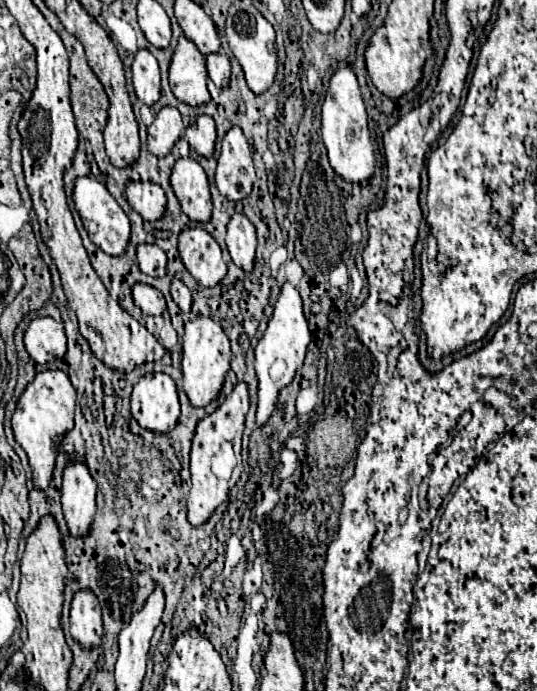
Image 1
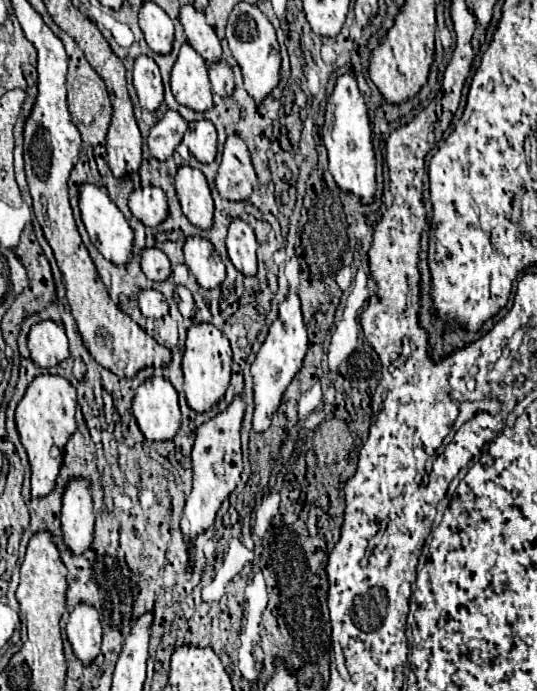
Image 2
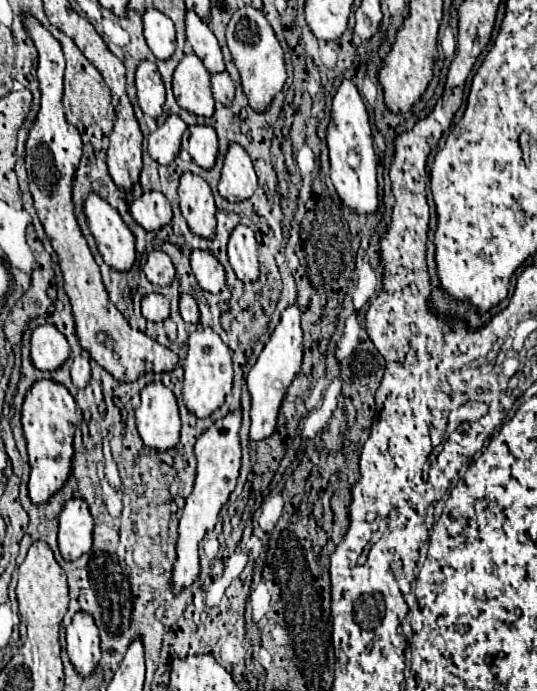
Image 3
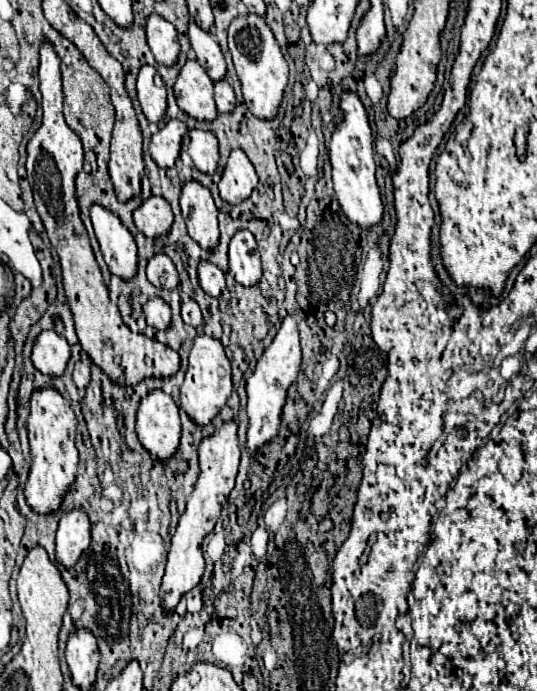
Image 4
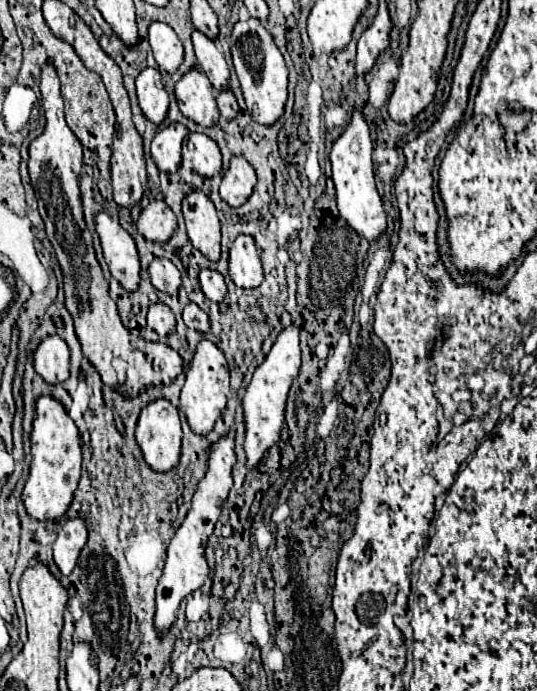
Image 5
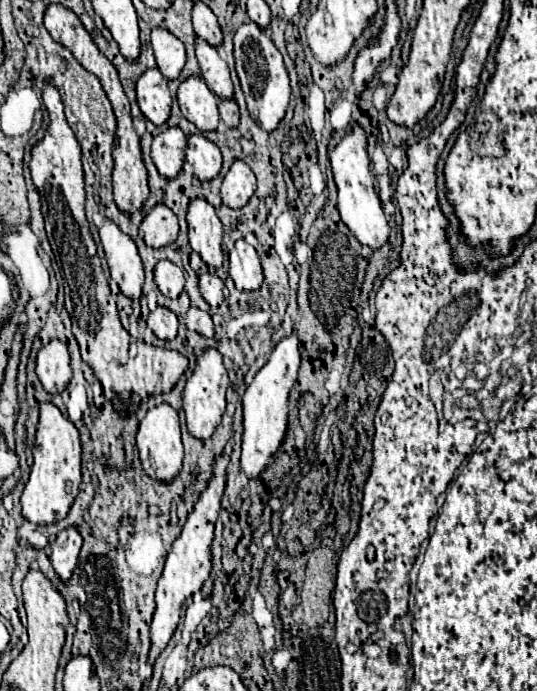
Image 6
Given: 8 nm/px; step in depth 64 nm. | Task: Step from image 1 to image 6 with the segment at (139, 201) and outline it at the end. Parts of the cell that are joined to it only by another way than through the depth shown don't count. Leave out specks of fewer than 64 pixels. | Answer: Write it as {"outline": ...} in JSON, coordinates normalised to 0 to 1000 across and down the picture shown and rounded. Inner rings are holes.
{"outline":[[[291,295],[268,313],[268,318],[261,324],[261,342],[283,359],[313,356],[331,342],[331,315],[324,313],[324,307],[313,298]]]}

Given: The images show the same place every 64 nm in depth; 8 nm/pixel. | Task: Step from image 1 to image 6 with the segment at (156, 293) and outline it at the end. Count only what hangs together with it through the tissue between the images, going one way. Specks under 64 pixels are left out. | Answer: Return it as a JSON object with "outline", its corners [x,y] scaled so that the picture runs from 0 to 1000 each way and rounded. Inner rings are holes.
{"outline":[[[298,443],[287,446],[276,457],[276,475],[283,475],[283,480],[302,489],[302,492],[320,492],[328,486],[328,475],[331,475],[331,460],[324,452],[317,452],[313,446]]]}

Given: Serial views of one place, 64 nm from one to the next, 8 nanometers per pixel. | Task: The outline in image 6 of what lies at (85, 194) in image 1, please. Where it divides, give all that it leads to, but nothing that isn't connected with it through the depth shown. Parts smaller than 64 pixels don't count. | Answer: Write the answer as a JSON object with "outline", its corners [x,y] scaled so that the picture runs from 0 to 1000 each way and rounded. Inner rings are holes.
{"outline":[[[194,315],[194,324],[182,330],[182,336],[190,359],[197,365],[209,405],[220,408],[223,420],[238,431],[257,434],[268,411],[268,388],[250,347],[238,339],[223,336],[223,330],[201,315]]]}

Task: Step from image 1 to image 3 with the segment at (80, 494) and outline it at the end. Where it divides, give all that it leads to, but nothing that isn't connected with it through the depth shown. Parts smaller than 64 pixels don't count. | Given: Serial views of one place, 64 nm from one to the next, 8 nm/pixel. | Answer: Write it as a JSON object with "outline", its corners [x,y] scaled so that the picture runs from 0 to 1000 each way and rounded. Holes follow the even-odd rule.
{"outline":[[[130,721],[112,741],[108,790],[119,808],[142,810],[171,793],[175,753],[160,724]]]}

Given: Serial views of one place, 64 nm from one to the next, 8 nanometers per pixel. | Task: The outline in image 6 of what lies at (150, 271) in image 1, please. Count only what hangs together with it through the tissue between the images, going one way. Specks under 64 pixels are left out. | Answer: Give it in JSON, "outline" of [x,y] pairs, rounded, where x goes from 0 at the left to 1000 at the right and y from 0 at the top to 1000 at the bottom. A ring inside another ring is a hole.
{"outline":[[[298,376],[287,388],[287,405],[298,423],[313,431],[331,431],[343,420],[343,394],[317,376]]]}

